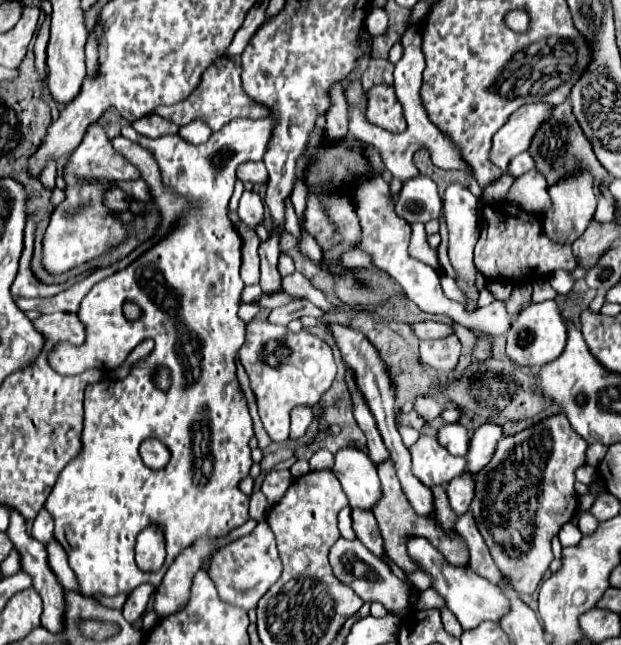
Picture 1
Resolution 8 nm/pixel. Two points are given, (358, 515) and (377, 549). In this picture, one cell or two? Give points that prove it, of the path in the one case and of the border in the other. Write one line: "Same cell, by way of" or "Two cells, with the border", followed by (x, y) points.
Same cell, by way of (372, 546)

